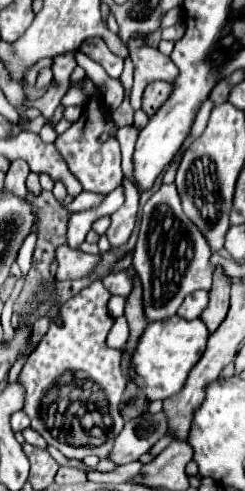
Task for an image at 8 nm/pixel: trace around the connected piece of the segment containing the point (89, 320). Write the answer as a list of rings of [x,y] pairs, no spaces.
[[[94,281],[92,285],[88,285],[86,289],[82,289],[78,295],[74,295],[72,299],[68,299],[62,305],[62,313],[60,313],[60,323],[52,323],[48,333],[44,335],[44,339],[40,341],[40,345],[32,351],[32,355],[28,357],[22,373],[20,373],[20,381],[26,387],[26,403],[24,403],[24,413],[30,417],[32,421],[32,429],[38,431],[48,445],[56,447],[62,455],[70,457],[70,459],[82,459],[86,455],[98,455],[100,459],[106,459],[106,451],[110,451],[114,437],[118,435],[118,427],[112,427],[108,433],[108,439],[100,445],[100,447],[72,447],[66,443],[60,443],[58,439],[54,439],[50,435],[50,431],[46,429],[46,425],[40,419],[40,399],[48,393],[48,389],[54,387],[56,379],[60,379],[66,371],[84,371],[94,383],[100,385],[102,391],[106,391],[106,399],[108,399],[108,411],[112,421],[122,421],[124,427],[124,419],[122,415],[118,415],[118,403],[122,399],[124,387],[126,387],[126,377],[120,371],[120,359],[122,353],[116,349],[106,347],[106,335],[114,323],[114,317],[108,311],[108,301],[110,301],[110,291],[102,285],[102,281]]]

